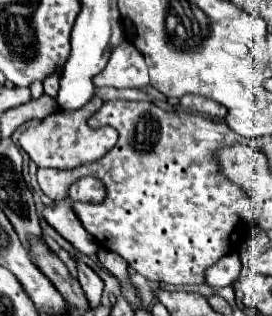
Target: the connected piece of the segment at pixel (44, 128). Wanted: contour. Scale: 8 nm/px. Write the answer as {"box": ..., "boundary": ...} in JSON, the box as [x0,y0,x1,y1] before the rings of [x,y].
{"box":[20,96,118,169],"boundary":[[[94,96],[86,106],[78,110],[56,110],[54,114],[46,116],[38,126],[28,126],[20,136],[20,146],[28,152],[28,156],[38,167],[72,169],[101,158],[111,150],[118,140],[118,132],[111,126],[93,129],[87,120],[103,104],[102,98]]]}

